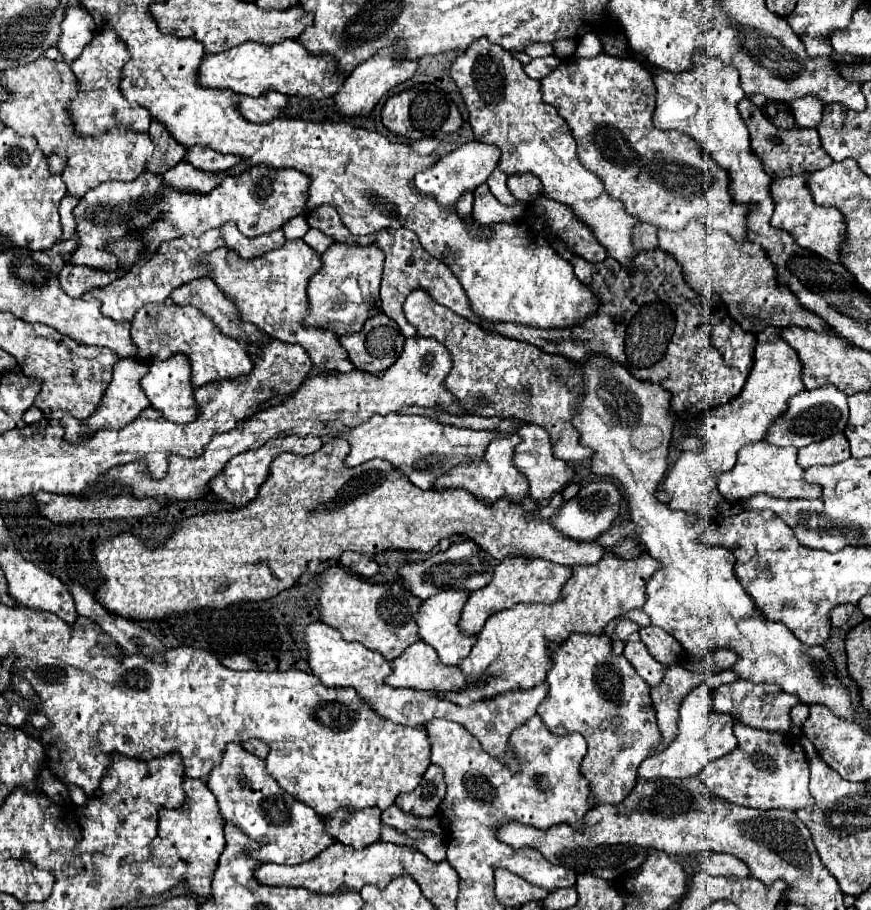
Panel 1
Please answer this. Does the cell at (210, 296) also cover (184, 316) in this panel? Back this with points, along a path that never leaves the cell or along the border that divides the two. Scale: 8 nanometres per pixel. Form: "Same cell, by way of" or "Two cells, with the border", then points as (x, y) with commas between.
Two cells, with the border (175, 304), (183, 306), (193, 305), (204, 315), (212, 319), (222, 333), (232, 336), (246, 345)

